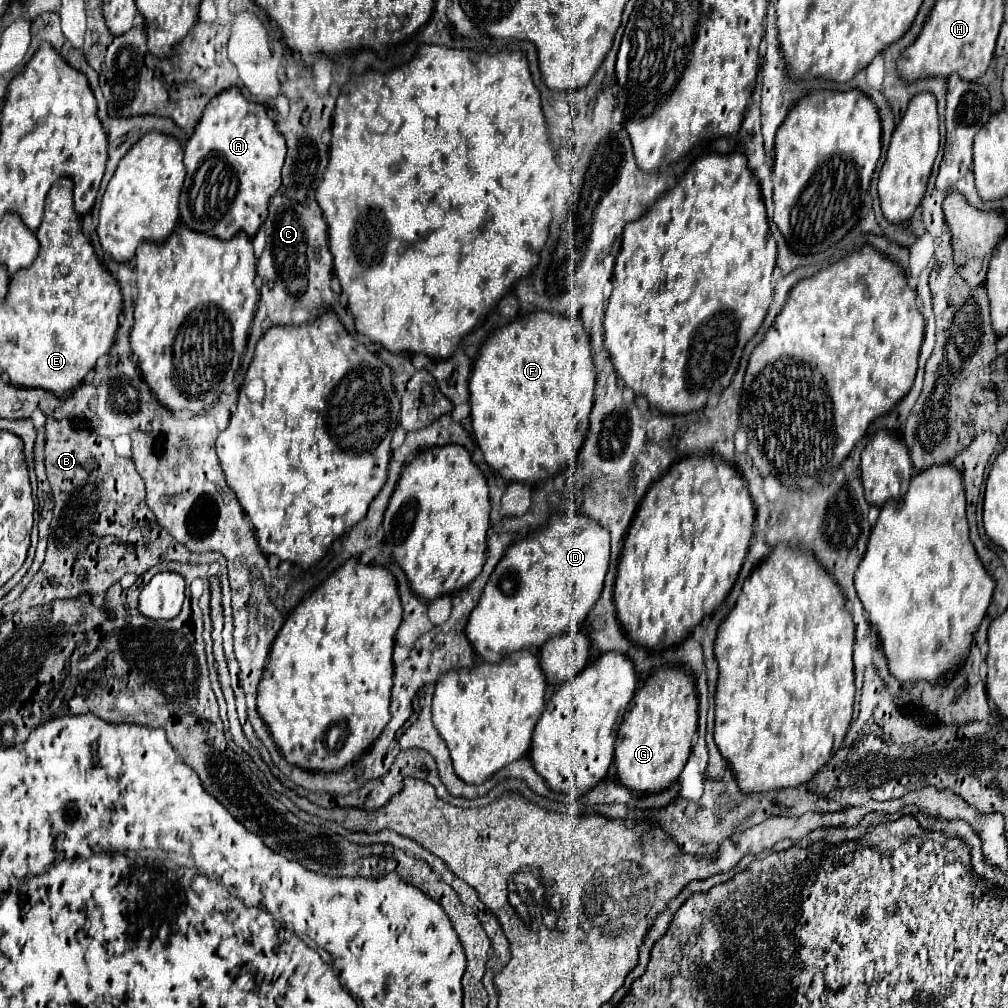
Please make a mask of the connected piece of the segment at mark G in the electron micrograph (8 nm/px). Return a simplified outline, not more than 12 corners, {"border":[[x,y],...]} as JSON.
{"border":[[682,667],[634,693],[614,751],[636,793],[686,765],[698,695]]}

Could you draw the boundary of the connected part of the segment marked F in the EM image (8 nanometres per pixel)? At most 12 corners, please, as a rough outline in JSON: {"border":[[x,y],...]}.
{"border":[[580,319],[484,341],[472,433],[508,481],[572,461],[594,369]]}

